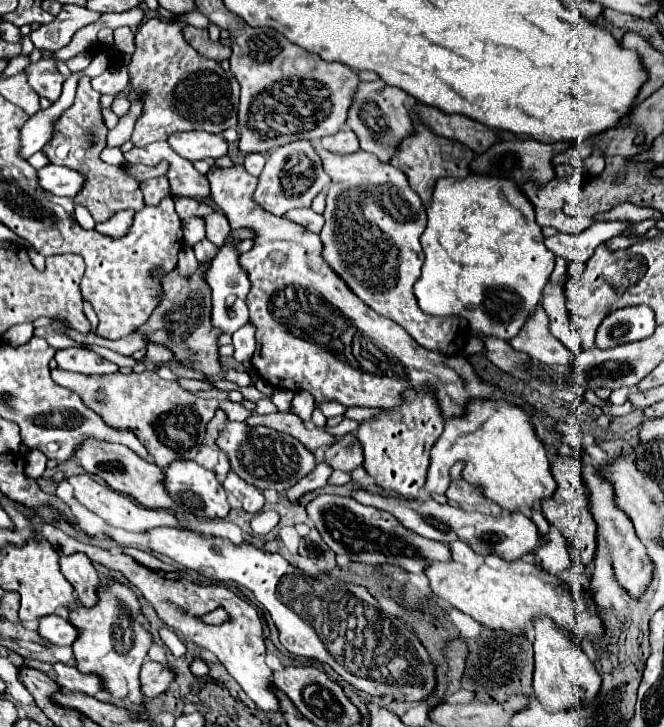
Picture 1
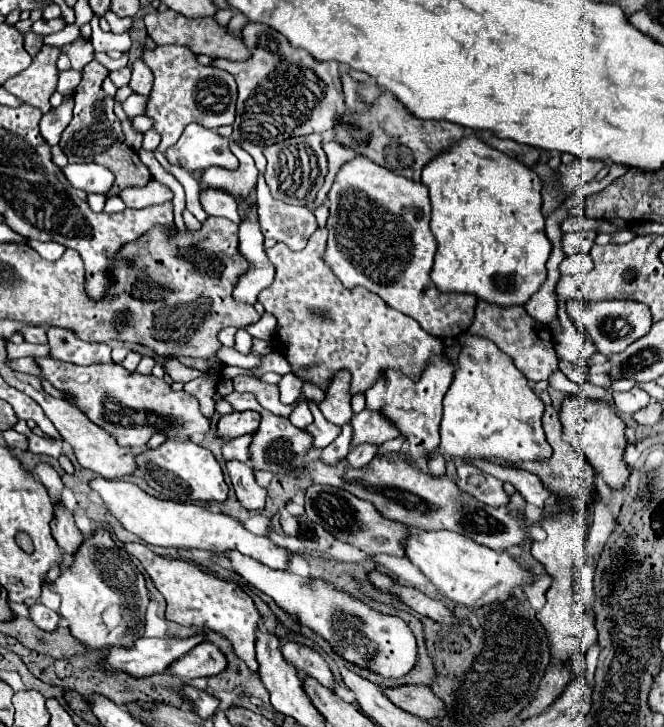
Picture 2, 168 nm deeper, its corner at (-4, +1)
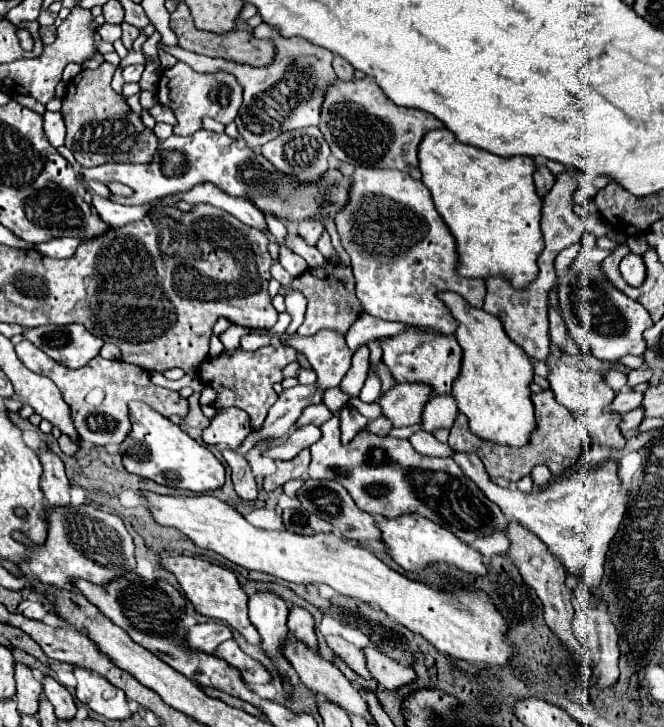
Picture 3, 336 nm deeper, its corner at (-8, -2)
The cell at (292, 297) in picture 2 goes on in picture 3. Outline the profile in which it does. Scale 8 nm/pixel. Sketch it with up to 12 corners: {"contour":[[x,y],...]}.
{"contour":[[339,257],[291,287],[309,301],[299,335],[347,333],[363,313]]}

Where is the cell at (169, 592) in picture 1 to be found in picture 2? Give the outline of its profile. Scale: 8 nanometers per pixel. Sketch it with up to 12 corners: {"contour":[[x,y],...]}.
{"contour":[[125,544],[167,620],[219,632],[257,670],[259,610],[237,582]]}

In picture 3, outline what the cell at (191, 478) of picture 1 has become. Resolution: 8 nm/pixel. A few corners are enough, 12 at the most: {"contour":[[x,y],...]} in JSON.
{"contour":[[143,401],[119,445],[127,471],[203,493],[225,467]]}

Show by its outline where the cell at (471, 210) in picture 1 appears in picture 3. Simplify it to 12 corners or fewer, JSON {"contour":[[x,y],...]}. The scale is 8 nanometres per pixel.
{"contour":[[449,129],[419,143],[421,181],[463,277],[537,275],[533,157]]}

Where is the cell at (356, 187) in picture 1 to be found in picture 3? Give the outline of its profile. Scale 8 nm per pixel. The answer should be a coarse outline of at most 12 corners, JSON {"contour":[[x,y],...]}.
{"contour":[[357,167],[335,217],[365,313],[455,333],[483,307],[427,187]]}

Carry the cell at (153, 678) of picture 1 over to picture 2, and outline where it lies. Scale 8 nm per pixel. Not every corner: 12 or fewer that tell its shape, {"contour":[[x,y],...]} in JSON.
{"contour":[[209,642],[197,644],[167,668],[171,676],[215,676],[227,662]]}

